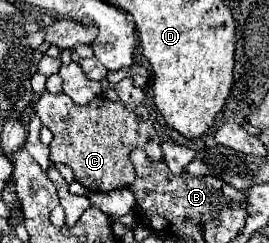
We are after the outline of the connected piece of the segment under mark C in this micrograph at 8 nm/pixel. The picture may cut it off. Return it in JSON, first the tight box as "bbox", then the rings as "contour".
{"bbox":[35,92,199,192],"contour":[[[43,92],[39,102],[35,104],[35,112],[41,118],[43,126],[47,126],[53,132],[53,142],[49,146],[51,160],[55,164],[69,166],[75,174],[75,180],[93,192],[109,192],[109,190],[125,188],[135,180],[135,174],[129,162],[129,154],[133,148],[145,150],[151,160],[161,160],[163,152],[161,152],[159,140],[161,144],[175,142],[193,150],[197,148],[195,144],[199,142],[199,140],[187,140],[181,134],[175,134],[175,130],[167,128],[163,122],[163,116],[155,110],[151,98],[147,98],[135,110],[127,110],[123,102],[111,102],[103,96],[91,100],[85,106],[79,106],[79,104],[73,104],[71,98],[67,98],[65,94]]]}

